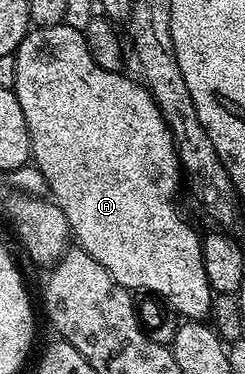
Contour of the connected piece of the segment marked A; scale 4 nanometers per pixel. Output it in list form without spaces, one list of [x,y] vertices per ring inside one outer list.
[[[61,24],[59,26],[42,26],[29,29],[24,39],[20,42],[20,47],[16,49],[16,99],[18,104],[22,104],[22,112],[26,116],[26,128],[30,136],[32,145],[31,161],[41,170],[42,176],[48,182],[48,190],[55,203],[60,206],[69,222],[71,237],[78,240],[79,249],[84,250],[118,280],[118,284],[125,286],[127,290],[133,292],[143,292],[148,296],[155,296],[168,303],[177,315],[188,320],[204,320],[211,315],[212,303],[214,301],[214,291],[210,280],[206,280],[206,268],[202,268],[202,248],[200,247],[202,238],[196,230],[180,215],[180,210],[176,207],[176,193],[182,190],[182,171],[180,168],[180,158],[176,155],[176,142],[172,139],[172,130],[168,127],[168,122],[162,116],[158,104],[152,98],[152,93],[147,86],[136,82],[132,78],[127,78],[124,72],[107,70],[102,68],[90,56],[88,46],[84,43],[83,29]]]

